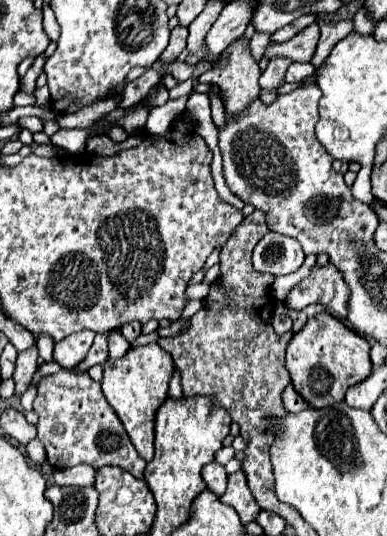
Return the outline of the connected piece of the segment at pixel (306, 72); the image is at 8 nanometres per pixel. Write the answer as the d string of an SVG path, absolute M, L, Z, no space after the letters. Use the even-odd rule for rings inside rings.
M292 62L288 72L286 72L286 82L300 82L306 76L310 76L314 72L312 64L302 64L302 62Z

